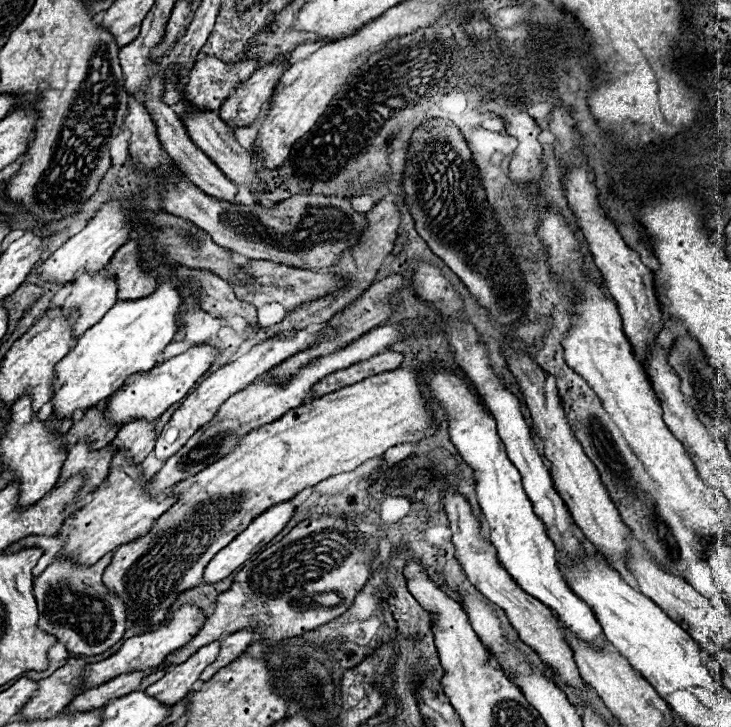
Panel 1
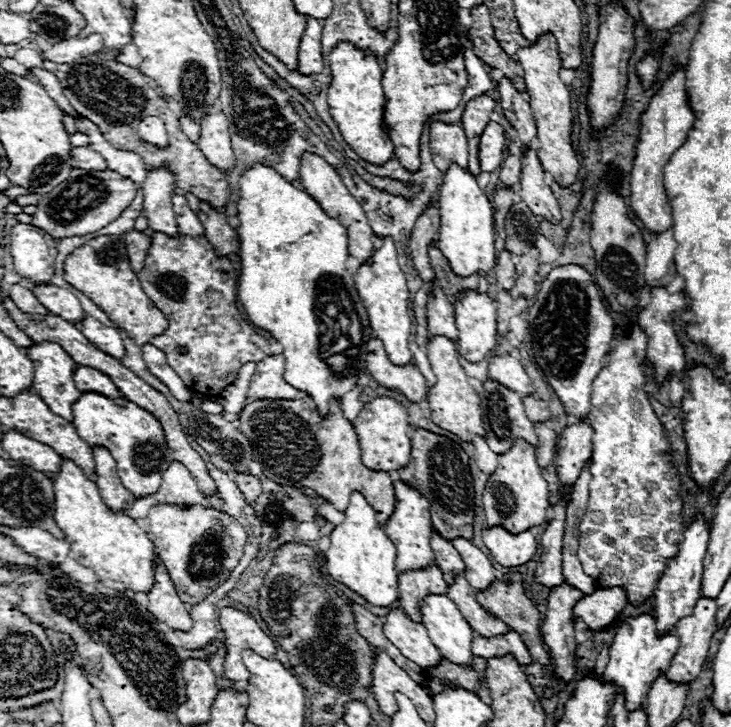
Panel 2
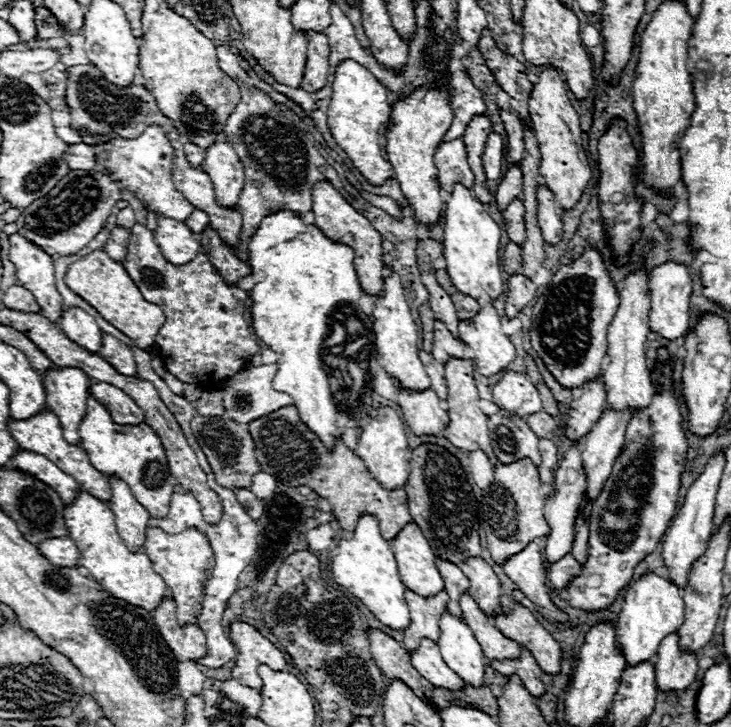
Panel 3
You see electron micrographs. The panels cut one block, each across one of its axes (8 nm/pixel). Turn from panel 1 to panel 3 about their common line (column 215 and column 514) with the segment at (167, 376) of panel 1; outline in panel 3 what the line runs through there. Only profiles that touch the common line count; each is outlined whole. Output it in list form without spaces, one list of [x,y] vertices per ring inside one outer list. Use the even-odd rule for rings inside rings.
[[[492,304],[480,308],[474,320],[460,322],[460,338],[474,350],[474,364],[482,376],[492,376],[516,358],[516,348],[500,330],[500,316]]]

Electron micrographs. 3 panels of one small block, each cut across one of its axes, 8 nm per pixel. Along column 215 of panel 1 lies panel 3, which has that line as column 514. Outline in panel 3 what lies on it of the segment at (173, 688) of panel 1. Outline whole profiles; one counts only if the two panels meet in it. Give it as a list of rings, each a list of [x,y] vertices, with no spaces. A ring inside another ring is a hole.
[[[466,594],[460,600],[460,608],[464,614],[466,624],[474,630],[474,636],[478,636],[478,642],[482,644],[484,656],[488,660],[518,660],[520,658],[520,646],[514,640],[508,640],[494,628],[490,618],[478,608],[478,604]]]

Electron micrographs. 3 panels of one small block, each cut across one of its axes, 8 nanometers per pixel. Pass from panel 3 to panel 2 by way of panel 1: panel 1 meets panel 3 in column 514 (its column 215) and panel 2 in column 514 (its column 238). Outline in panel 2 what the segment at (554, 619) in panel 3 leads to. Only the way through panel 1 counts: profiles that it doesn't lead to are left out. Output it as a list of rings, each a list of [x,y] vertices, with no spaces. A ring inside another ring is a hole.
[[[494,526],[494,528],[484,528],[482,538],[488,550],[492,552],[492,556],[502,566],[508,566],[508,568],[526,564],[538,550],[538,542],[530,534],[530,530],[512,534],[512,532],[506,532],[502,526]]]

